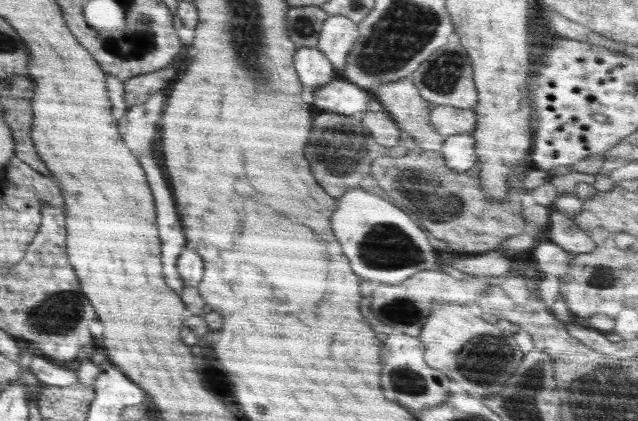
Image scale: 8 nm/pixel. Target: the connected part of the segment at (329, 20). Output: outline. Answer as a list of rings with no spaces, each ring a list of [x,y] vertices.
[[[328,16],[323,20],[317,48],[327,57],[335,70],[345,67],[347,55],[359,38],[358,23],[343,16]]]

